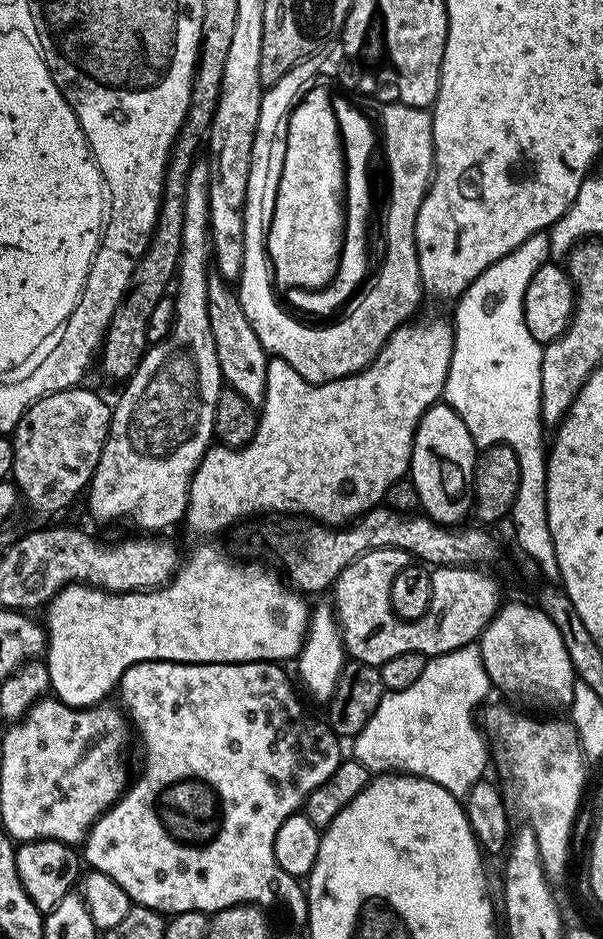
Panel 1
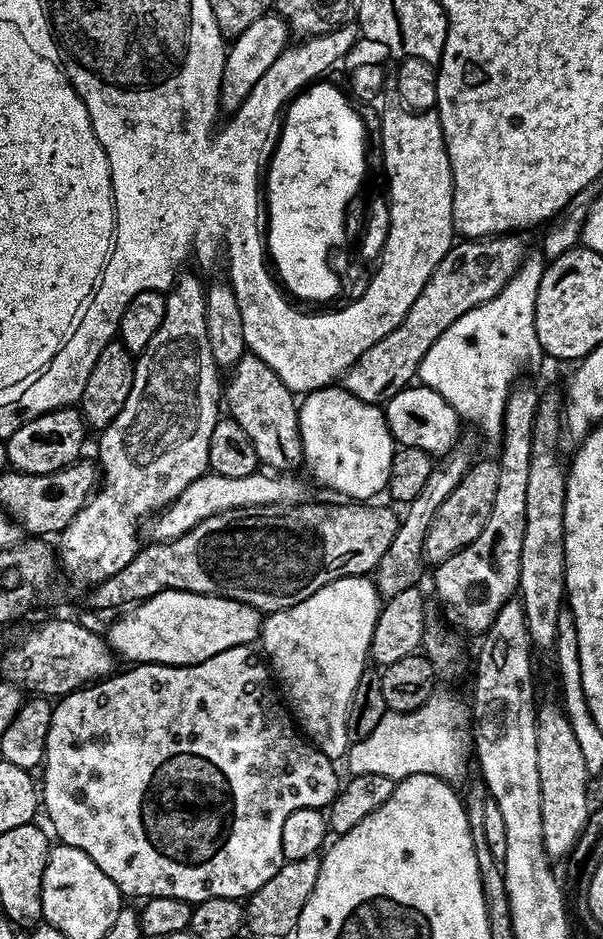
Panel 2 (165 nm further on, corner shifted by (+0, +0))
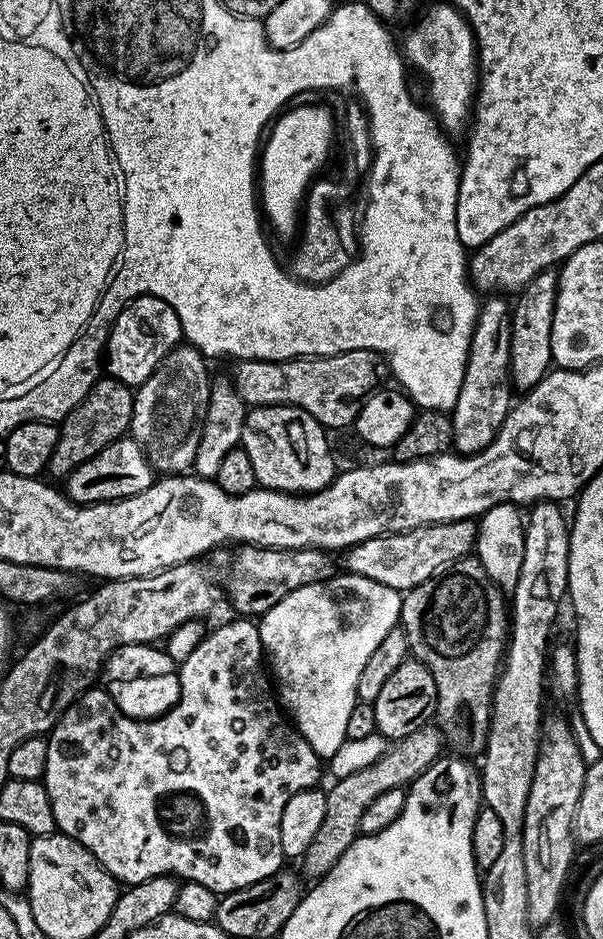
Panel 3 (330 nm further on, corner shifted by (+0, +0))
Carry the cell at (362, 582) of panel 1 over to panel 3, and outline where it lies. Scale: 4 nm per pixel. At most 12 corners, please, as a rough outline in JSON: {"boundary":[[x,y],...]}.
{"boundary":[[479,305],[452,448],[481,452],[514,400],[513,305]]}

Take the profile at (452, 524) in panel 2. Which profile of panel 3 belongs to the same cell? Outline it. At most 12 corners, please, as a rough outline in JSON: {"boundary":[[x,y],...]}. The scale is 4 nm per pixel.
{"boundary":[[475,519],[347,549],[347,571],[403,594],[476,547]]}

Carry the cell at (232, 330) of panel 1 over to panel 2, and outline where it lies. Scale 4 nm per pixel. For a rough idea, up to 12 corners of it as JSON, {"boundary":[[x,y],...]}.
{"boundary":[[246,354],[222,396],[261,465],[300,468],[297,397]]}

